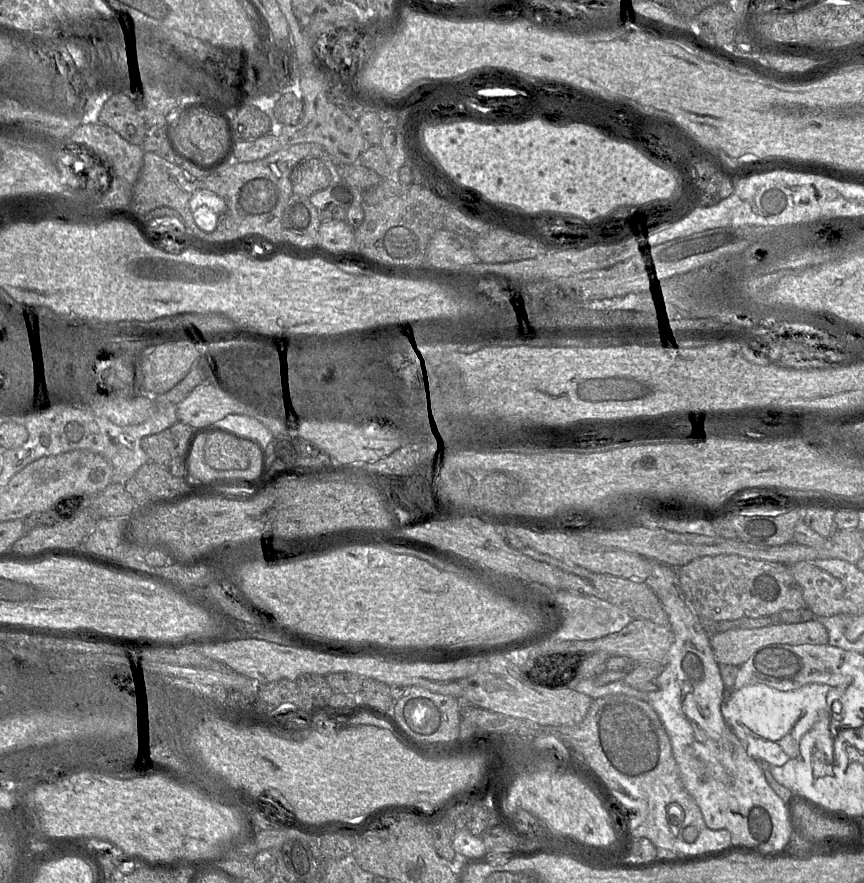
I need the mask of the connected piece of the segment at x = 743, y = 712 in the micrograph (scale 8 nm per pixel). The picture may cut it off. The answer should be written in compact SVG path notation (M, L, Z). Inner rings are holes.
M813 683L791 691L780 691L765 684L750 684L740 689L726 690L721 703L721 713L732 732L744 745L749 756L765 760L771 766L783 766L790 759L801 757L800 741L818 721L823 711L827 712L826 696L830 685Z

